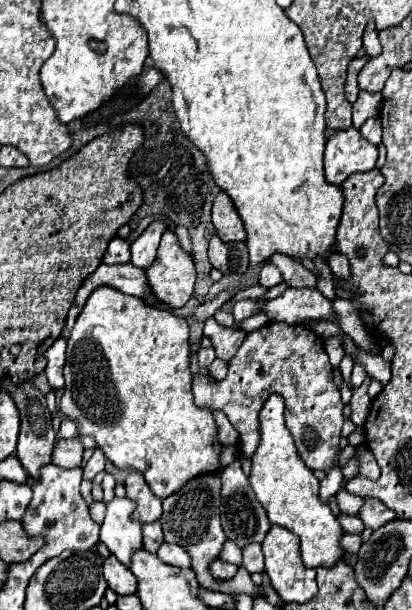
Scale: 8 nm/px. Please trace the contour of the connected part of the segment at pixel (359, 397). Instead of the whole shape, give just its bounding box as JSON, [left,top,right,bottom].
[350,375,372,426]

